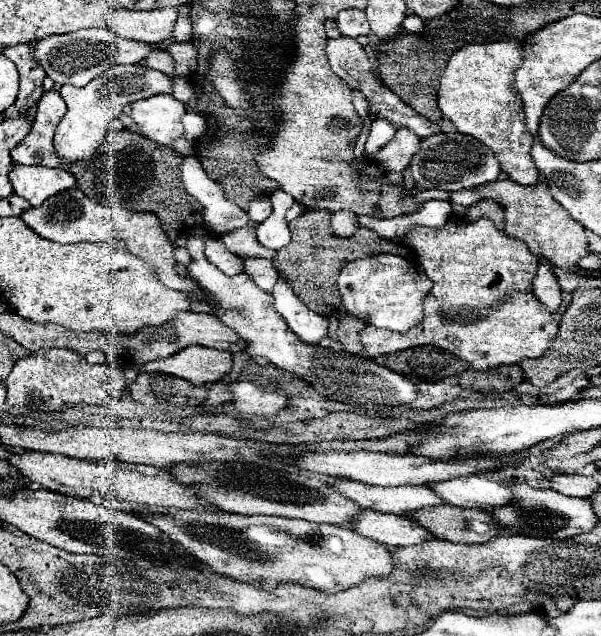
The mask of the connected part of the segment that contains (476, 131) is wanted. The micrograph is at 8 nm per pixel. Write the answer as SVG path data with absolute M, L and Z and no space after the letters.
M519 41L465 45L451 55L445 73L441 75L437 103L459 133L471 135L493 149L501 169L513 181L533 185L539 179L539 171L531 157L533 135L527 131L523 101L515 87L515 71L521 67L521 61Z

